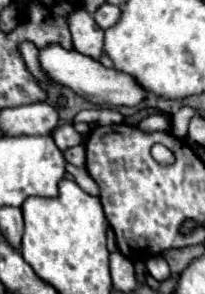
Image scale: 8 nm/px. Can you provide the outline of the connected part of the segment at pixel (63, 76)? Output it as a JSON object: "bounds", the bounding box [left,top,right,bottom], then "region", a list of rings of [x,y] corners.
{"bounds":[40,45,150,107],"region":[[[48,45],[44,51],[40,51],[40,65],[46,75],[52,77],[54,83],[60,83],[62,87],[72,89],[78,93],[82,99],[94,103],[94,105],[126,105],[126,107],[136,107],[142,103],[150,93],[128,73],[122,73],[118,69],[106,69],[100,61],[94,61],[92,57],[86,57],[82,53],[66,51],[60,45]]]}

